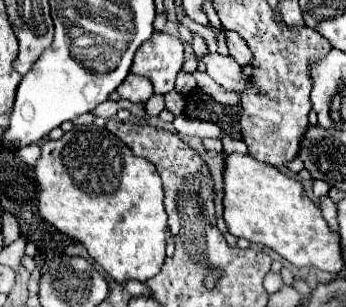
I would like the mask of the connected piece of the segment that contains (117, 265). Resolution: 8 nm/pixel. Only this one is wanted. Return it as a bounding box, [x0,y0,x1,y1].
[34,124,166,284]

